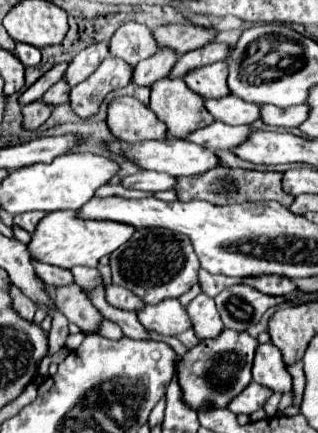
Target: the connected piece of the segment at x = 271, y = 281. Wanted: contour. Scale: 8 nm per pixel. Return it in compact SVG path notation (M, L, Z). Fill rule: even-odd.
M251 276L251 278L243 278L241 284L247 284L269 296L287 296L295 290L291 280L285 276Z

